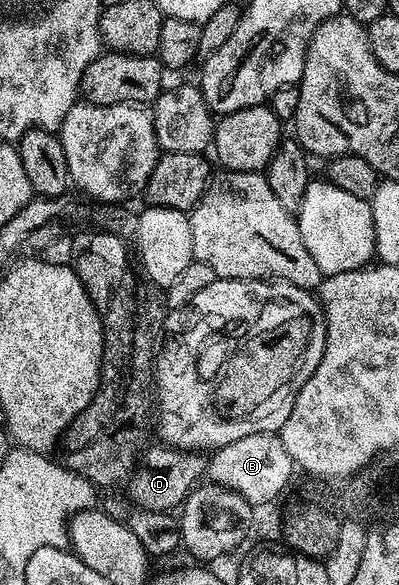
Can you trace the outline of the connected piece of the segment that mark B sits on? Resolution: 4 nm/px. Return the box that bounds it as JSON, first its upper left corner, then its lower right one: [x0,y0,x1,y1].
[207,431,295,505]

